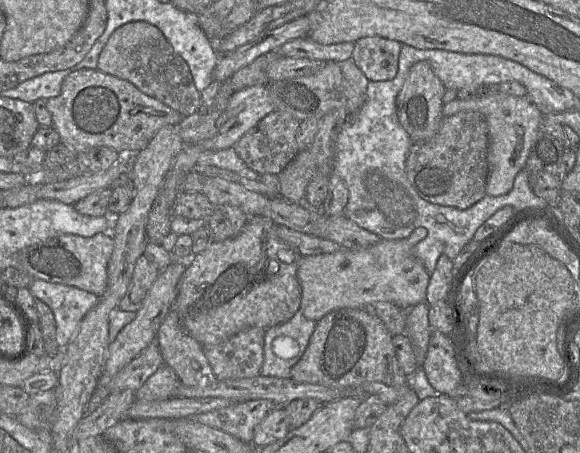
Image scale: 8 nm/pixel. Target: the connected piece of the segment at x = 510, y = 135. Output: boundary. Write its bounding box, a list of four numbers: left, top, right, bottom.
[442,92,542,196]

